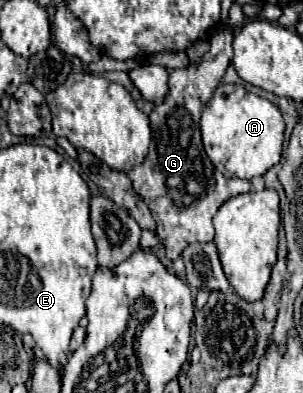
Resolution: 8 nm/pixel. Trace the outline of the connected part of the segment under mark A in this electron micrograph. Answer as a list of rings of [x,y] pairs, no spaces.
[[[218,85],[212,101],[204,107],[200,131],[206,155],[224,177],[252,179],[280,163],[284,143],[282,113],[274,103],[246,91],[242,85]]]

